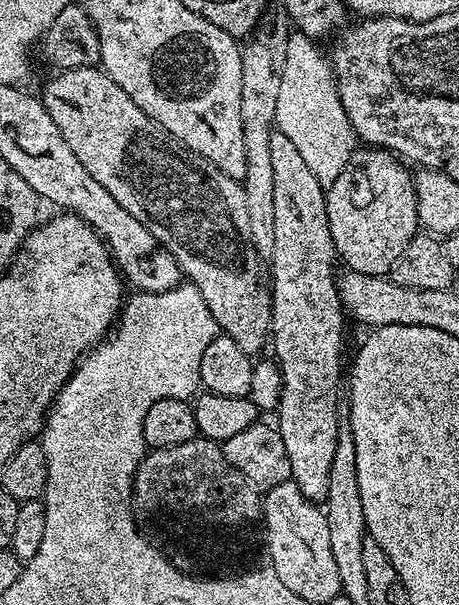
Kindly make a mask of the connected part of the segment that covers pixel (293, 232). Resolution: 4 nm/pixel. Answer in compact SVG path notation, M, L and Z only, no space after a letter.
M276 128L270 132L270 150L275 202L275 242L271 253L271 350L273 346L277 353L276 361L281 367L281 400L275 411L275 425L281 433L283 448L287 448L287 460L291 460L290 479L307 500L321 504L327 496L331 459L335 456L342 421L337 415L337 393L343 390L341 329L347 323L347 315L337 295L337 278L333 274L335 251L331 228L327 224L326 187L315 180L315 174L307 168L303 156L299 156L295 144L291 144L291 140Z

